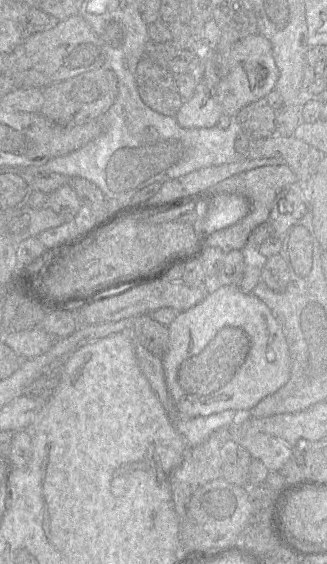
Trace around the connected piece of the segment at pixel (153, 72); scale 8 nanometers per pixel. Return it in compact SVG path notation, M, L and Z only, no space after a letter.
M146 58L136 68L136 83L142 101L152 110L175 117L184 100L178 92L174 74Z

